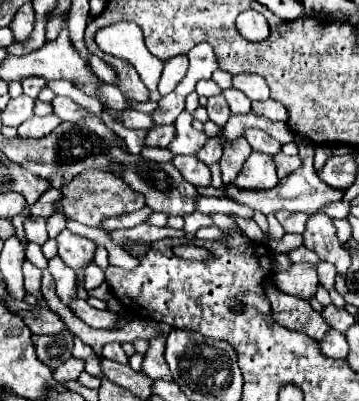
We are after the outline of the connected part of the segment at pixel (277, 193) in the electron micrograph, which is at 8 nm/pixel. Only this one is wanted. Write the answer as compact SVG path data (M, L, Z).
M301 140L299 142L299 158L301 158L301 168L297 168L295 172L291 172L289 176L285 176L283 180L277 182L277 188L271 188L271 190L257 190L257 192L241 192L239 188L233 188L233 186L225 186L227 188L227 194L231 196L231 200L239 202L239 204L245 204L249 208L253 208L255 212L263 212L265 216L267 214L275 214L279 210L289 210L289 212L305 212L305 214L315 214L315 212L321 212L327 204L331 202L337 202L337 198L343 196L343 192L339 190L331 190L325 182L319 180L315 168L313 168L313 144Z

